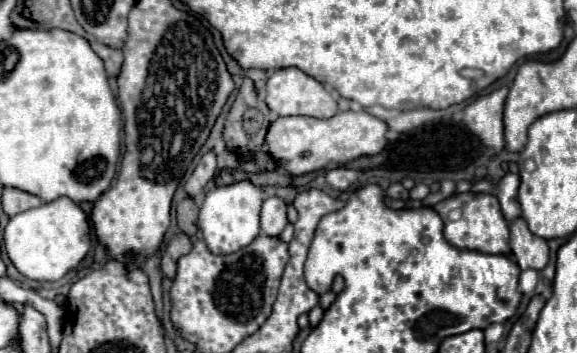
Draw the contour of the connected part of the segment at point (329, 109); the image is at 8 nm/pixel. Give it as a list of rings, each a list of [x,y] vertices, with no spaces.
[[[281,68],[269,76],[267,82],[267,106],[277,116],[313,116],[313,118],[331,118],[337,114],[337,100],[327,90],[325,84],[307,76],[299,68]]]

